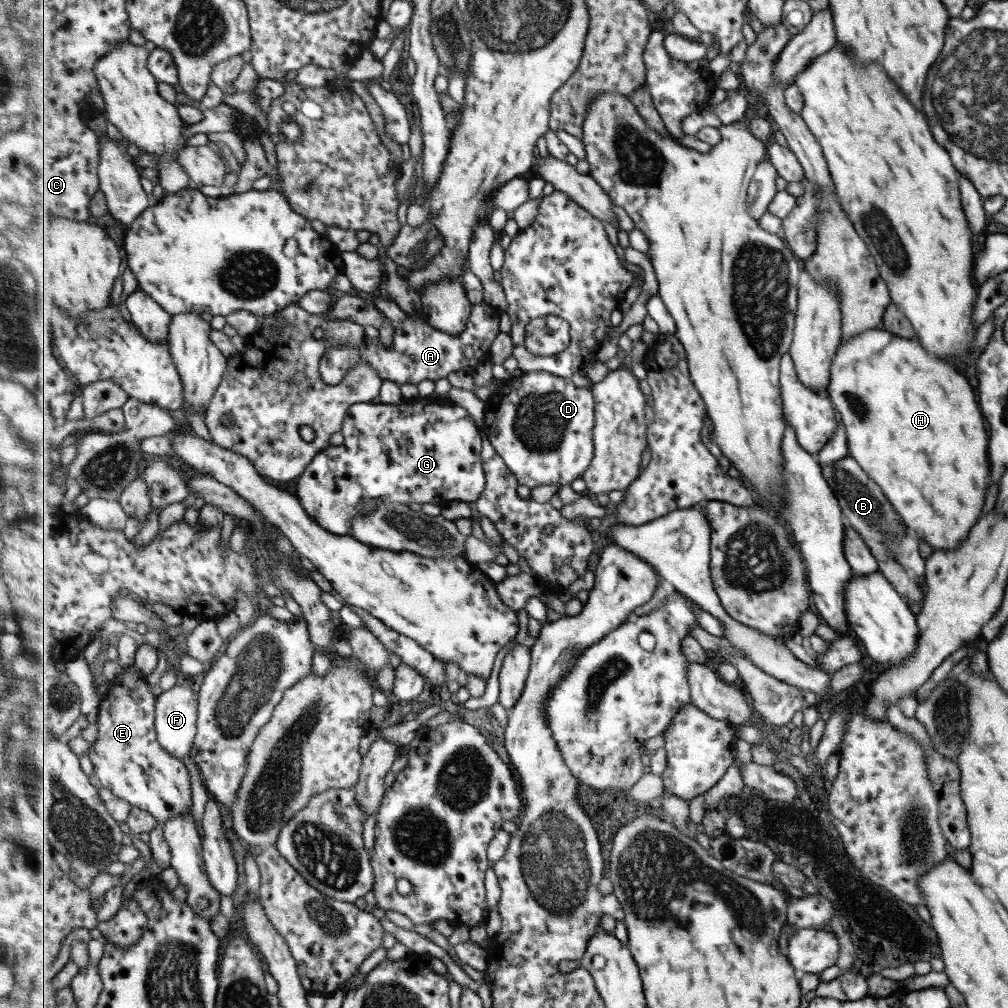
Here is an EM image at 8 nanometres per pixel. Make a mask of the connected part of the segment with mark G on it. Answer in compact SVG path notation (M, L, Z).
M420 398L398 402L397 404L387 403L357 403L349 407L348 415L345 417L344 426L342 428L344 443L340 446L331 446L327 450L323 450L317 455L312 463L305 469L303 475L297 481L296 497L301 501L303 508L307 514L317 521L324 529L337 535L349 535L352 530L353 519L357 514L370 514L376 506L377 500L383 502L396 502L397 504L427 504L427 502L435 505L443 504L443 500L462 500L463 502L476 502L486 489L487 473L484 469L482 460L482 451L484 444L484 430L477 427L473 416L467 412L463 406L445 403L444 401L434 401L430 398Z

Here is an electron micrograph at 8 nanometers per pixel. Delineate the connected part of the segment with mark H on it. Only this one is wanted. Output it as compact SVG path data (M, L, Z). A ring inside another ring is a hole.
M883 327L881 328L873 328L873 330L867 330L865 332L861 332L861 334L855 334L855 336L851 336L851 340L847 338L843 344L840 344L839 347L836 348L836 354L833 355L832 358L832 366L829 368L829 382L826 385L826 392L828 399L831 401L832 406L836 409L836 414L839 420L844 424L845 430L845 438L847 449L851 454L853 460L862 468L863 471L866 472L866 475L881 489L881 492L890 500L894 511L900 516L900 520L903 522L904 526L911 530L911 534L915 536L915 538L924 540L928 542L930 548L934 549L953 549L957 547L957 544L964 540L966 534L969 532L969 529L979 520L980 510L983 506L983 499L985 496L985 491L988 488L989 484L987 484L987 478L990 474L989 468L989 457L986 455L986 449L989 442L989 436L986 431L986 422L982 417L982 412L980 408L975 404L976 395L974 384L966 380L966 378L955 369L951 370L951 366L949 364L945 364L945 362L939 362L935 356L931 356L931 354L927 354L921 346L919 346L919 342L917 340L905 340L905 338L897 338L897 336L893 336L893 334L889 334L887 330Z

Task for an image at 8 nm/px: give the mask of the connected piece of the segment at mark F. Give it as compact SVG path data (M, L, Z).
M176 684L158 694L156 700L156 731L161 746L173 756L183 760L192 754L198 733L198 693L189 684Z

